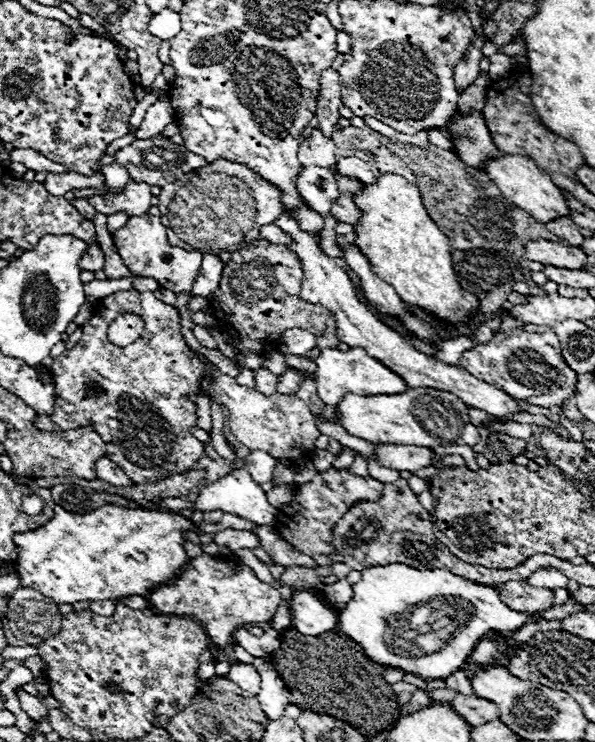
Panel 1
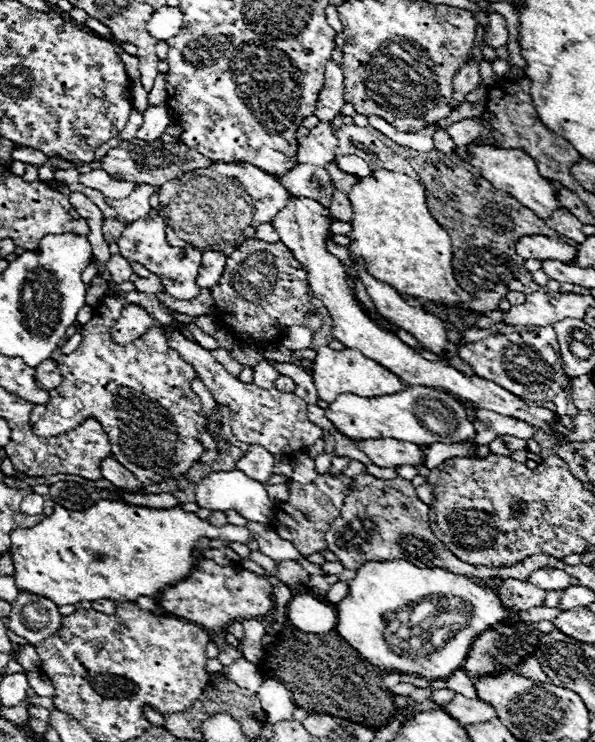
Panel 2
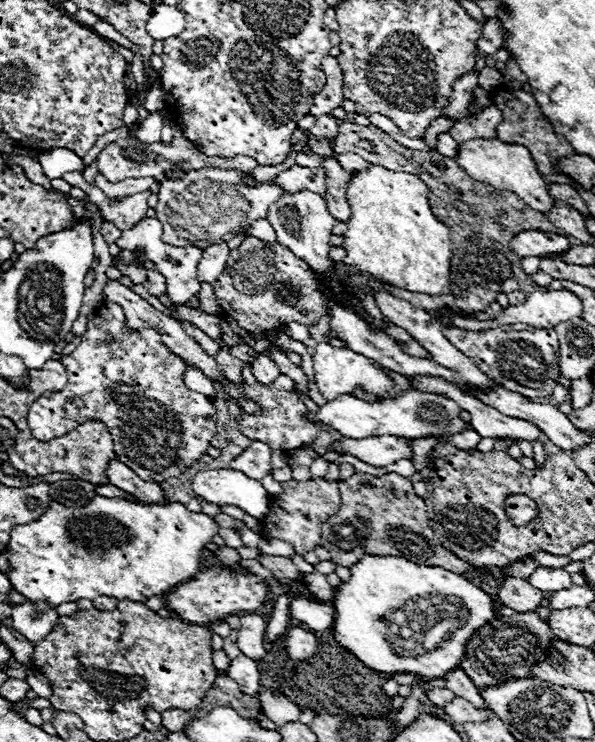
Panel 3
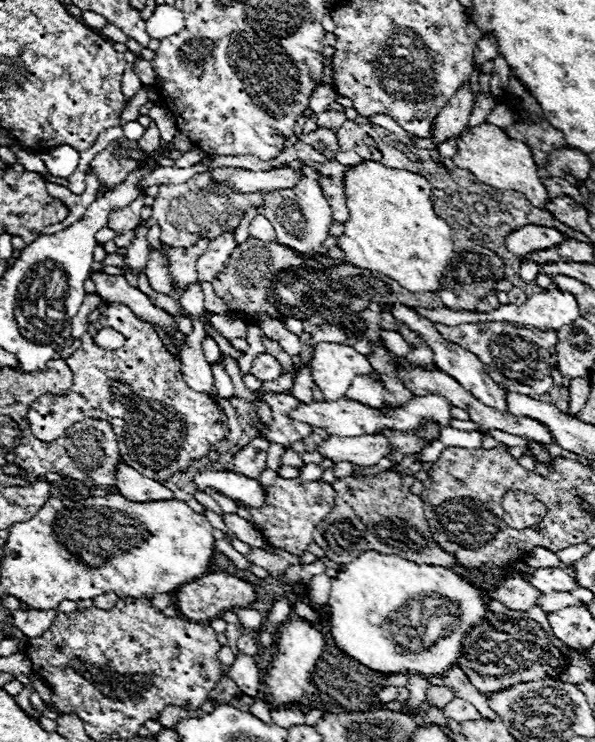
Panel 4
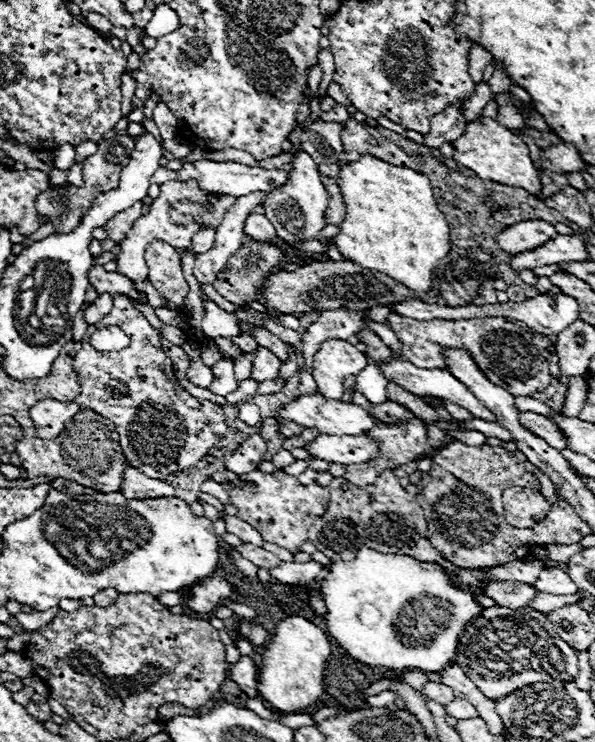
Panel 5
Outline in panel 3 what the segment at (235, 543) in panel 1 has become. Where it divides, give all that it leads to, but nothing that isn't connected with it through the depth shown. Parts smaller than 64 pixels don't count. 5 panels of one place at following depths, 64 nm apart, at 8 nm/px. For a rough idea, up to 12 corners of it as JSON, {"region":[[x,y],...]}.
{"region":[[50,502],[8,580],[50,606],[144,602],[218,526],[180,502]]}

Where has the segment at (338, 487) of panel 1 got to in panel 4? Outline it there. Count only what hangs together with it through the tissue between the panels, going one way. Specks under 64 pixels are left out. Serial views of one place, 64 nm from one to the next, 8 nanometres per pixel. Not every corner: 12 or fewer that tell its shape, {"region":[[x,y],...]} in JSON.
{"region":[[330,484],[264,488],[250,522],[268,544],[302,556],[334,504]]}

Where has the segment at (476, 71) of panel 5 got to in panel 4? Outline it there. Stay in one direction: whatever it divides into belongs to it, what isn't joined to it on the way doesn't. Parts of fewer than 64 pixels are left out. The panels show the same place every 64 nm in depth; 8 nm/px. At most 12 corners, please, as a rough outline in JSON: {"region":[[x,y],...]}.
{"region":[[492,34],[480,38],[474,48],[474,62],[484,64],[498,54]]}

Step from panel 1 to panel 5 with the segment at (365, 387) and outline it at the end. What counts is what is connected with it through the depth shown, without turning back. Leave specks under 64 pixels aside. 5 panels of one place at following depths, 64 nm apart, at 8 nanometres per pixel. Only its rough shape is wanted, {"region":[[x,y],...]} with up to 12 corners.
{"region":[[326,340],[314,356],[314,380],[340,400],[344,380],[366,368],[348,340]]}

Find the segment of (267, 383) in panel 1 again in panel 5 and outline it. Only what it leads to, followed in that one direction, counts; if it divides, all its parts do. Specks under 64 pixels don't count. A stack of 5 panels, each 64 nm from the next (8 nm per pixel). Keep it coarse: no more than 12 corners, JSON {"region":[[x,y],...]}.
{"region":[[258,346],[252,378],[278,378],[282,362],[268,348]]}

